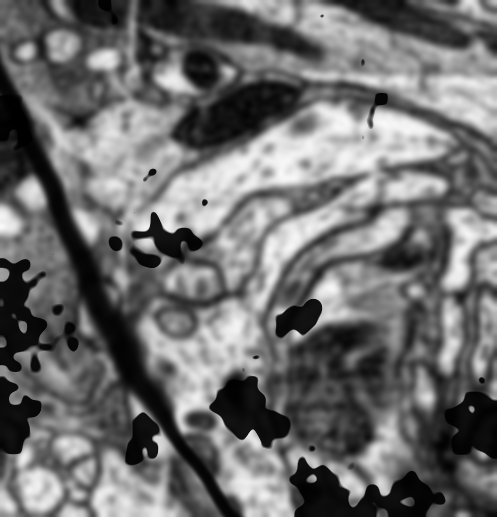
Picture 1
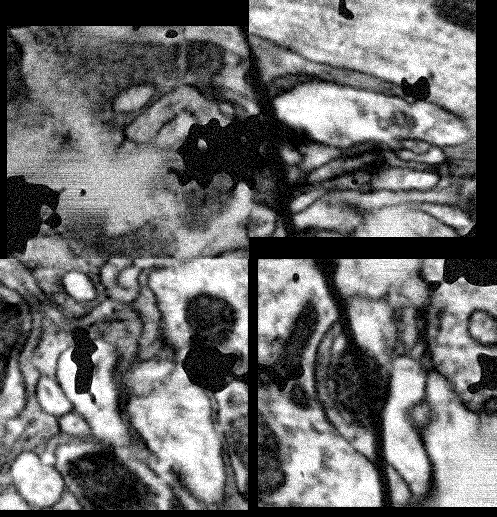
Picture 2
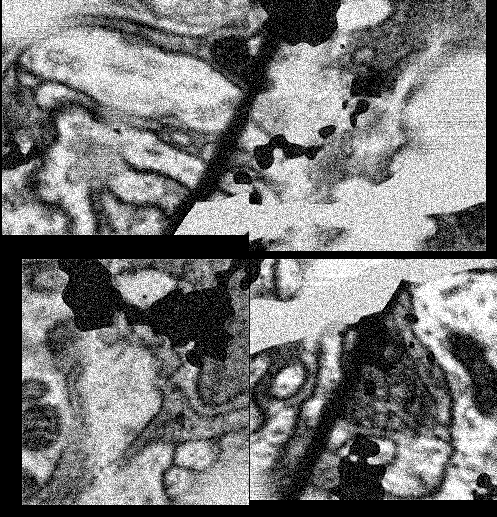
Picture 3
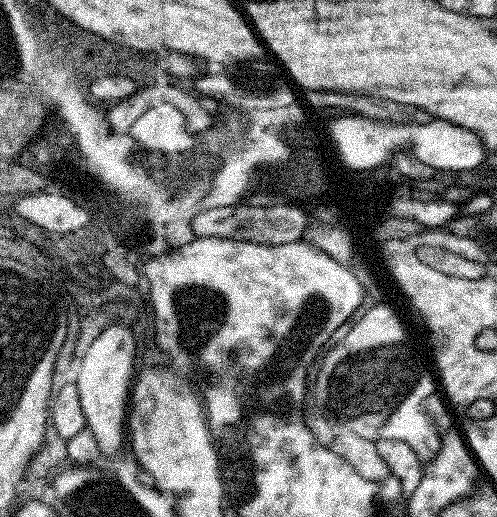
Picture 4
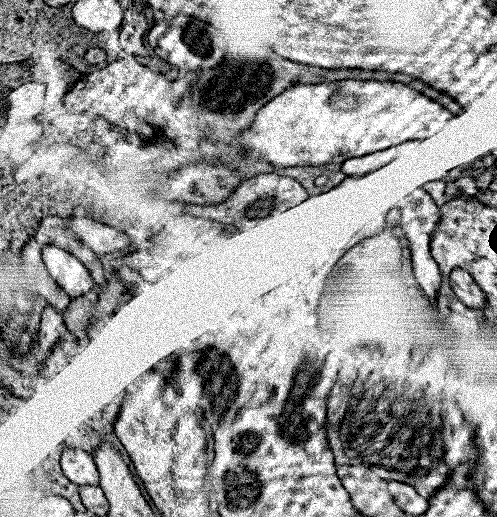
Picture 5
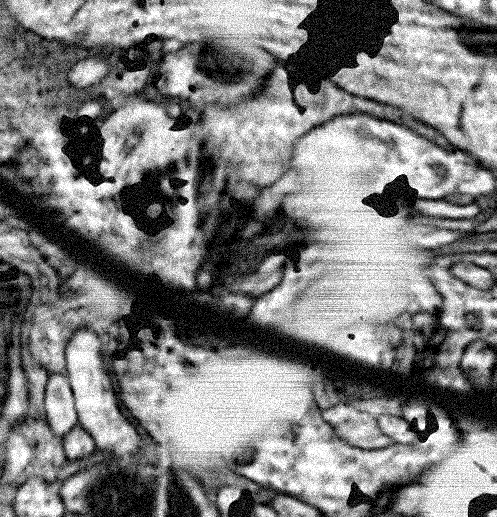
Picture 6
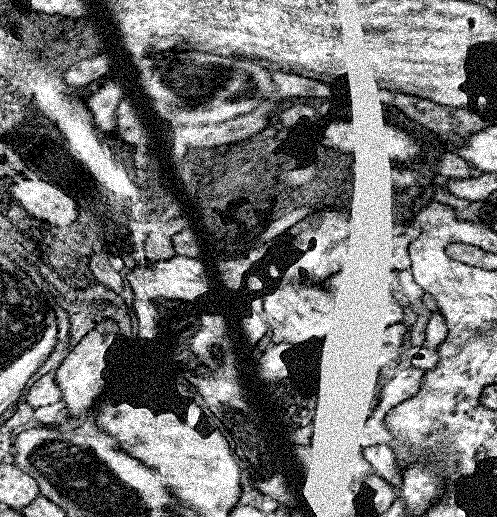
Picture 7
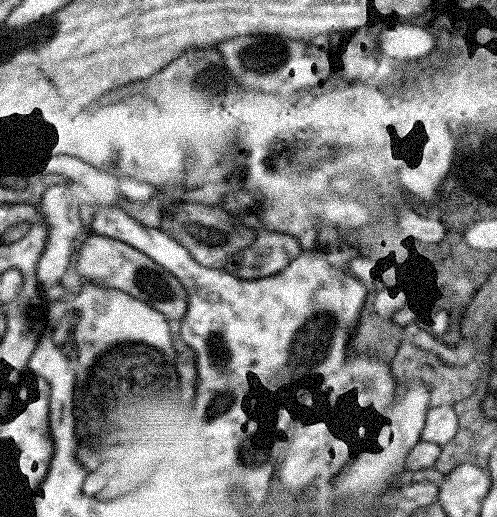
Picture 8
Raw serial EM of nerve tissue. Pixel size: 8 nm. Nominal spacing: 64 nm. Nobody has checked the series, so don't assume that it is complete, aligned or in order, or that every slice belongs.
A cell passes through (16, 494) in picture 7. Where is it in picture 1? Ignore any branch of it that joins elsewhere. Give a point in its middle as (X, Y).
(41, 492)

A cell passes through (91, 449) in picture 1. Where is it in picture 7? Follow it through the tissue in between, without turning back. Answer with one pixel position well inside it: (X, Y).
(43, 394)

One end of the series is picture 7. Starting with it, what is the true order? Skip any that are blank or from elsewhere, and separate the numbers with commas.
7, 4, 2, 6, 8, 5, 3, 1

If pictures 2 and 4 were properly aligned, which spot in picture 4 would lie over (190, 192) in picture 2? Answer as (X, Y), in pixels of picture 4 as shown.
(172, 171)

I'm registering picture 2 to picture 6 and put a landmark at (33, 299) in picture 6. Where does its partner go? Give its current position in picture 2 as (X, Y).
(18, 331)

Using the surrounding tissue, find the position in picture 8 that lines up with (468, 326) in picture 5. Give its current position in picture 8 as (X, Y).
(9, 328)

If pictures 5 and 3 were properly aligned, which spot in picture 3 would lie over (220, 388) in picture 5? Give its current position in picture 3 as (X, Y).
(64, 344)

